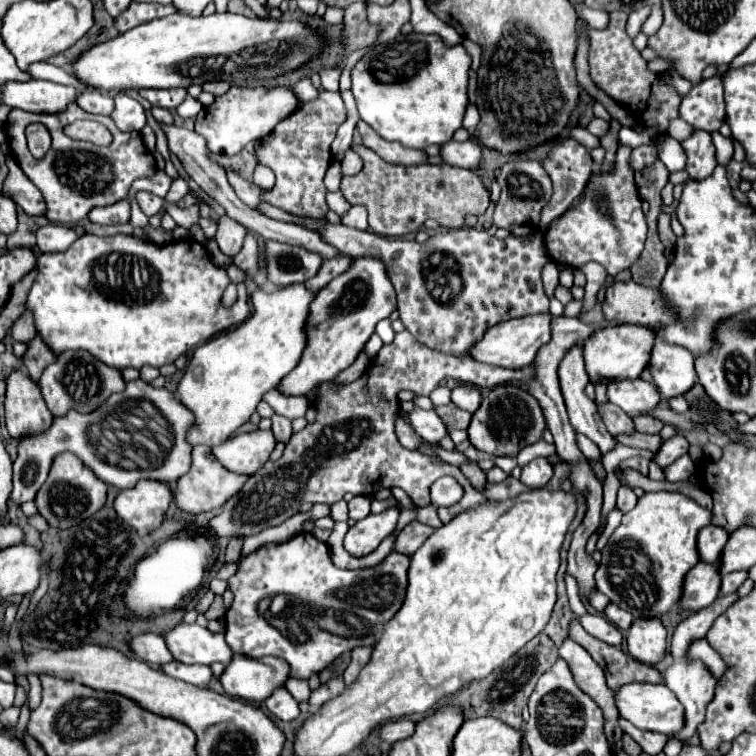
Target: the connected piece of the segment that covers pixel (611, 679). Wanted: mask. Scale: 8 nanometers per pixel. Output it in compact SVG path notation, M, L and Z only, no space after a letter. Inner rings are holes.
M572 619L570 623L570 639L580 643L592 659L604 669L606 673L606 683L610 689L620 689L622 685L634 683L634 681L644 681L644 683L664 683L662 673L656 671L654 667L636 661L634 657L626 655L622 649L610 647L604 641L598 641L590 633L586 633L580 625L578 619Z

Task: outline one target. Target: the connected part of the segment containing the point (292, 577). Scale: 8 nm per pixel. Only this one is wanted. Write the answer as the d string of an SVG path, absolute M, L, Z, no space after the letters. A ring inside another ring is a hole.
M298 533L282 543L264 543L256 551L240 557L238 571L228 579L228 589L234 593L234 603L226 613L226 641L230 643L234 653L246 657L264 657L276 655L290 663L290 677L308 679L312 673L320 673L326 665L330 665L342 651L352 651L358 645L374 645L382 635L382 629L390 617L400 609L406 595L406 573L408 573L408 555L392 551L388 555L388 573L384 563L358 571L338 569L330 561L328 545L318 541L312 533ZM328 611L350 611L360 617L362 623L370 627L368 635L350 635L340 637L332 635L318 627L316 621L322 621Z

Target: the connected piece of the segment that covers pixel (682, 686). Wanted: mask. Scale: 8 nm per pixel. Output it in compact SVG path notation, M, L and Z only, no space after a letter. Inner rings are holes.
M684 659L672 663L666 669L664 679L666 687L674 691L674 695L686 709L686 727L676 735L676 739L688 739L696 733L696 727L704 717L704 707L714 697L716 677L710 673L710 669L706 669L702 661Z

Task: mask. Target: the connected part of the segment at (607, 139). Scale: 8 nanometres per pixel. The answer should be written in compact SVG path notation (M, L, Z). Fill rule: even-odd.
M612 119L608 133L600 139L600 145L606 149L606 159L604 159L602 167L600 167L602 171L610 171L612 165L614 165L614 153L616 153L616 149L618 149L618 131L620 131L620 127L622 127L622 125L620 125L616 119Z

